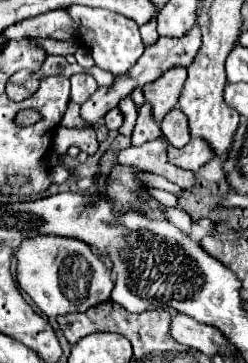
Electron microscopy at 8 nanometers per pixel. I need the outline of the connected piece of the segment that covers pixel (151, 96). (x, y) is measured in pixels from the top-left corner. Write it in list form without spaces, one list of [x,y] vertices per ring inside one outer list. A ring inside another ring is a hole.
[[[172,66],[156,82],[150,82],[142,88],[144,98],[152,104],[152,114],[158,124],[162,122],[166,112],[176,106],[184,80],[186,80],[186,68]]]

